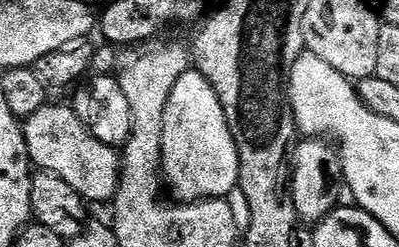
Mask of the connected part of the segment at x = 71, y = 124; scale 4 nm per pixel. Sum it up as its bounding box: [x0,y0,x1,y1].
[21,104,120,203]

